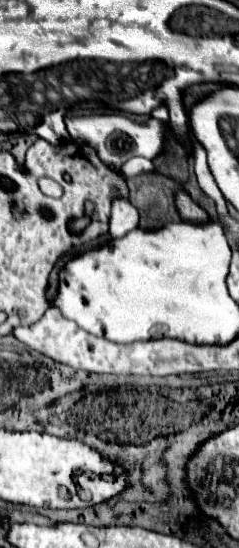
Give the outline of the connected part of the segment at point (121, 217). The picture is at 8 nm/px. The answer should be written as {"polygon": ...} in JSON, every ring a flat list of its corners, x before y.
{"polygon":[[115,199,113,201,113,209,111,209,111,229,109,229,109,235,113,239,125,237,137,225,139,225,137,209,129,201]]}

